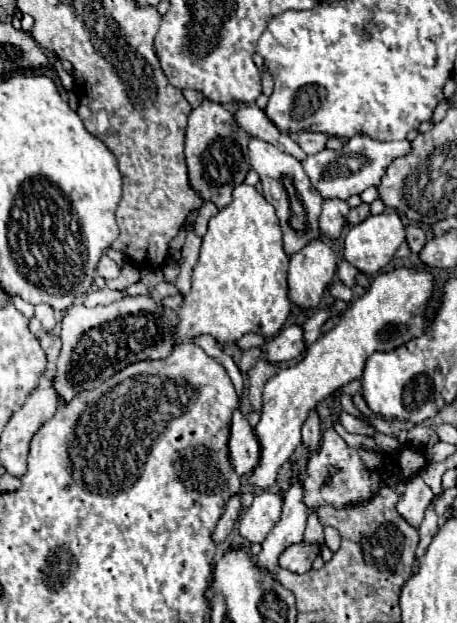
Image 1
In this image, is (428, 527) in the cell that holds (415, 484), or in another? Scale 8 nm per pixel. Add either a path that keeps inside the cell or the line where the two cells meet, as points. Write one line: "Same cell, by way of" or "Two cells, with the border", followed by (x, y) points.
Two cells, with the border (418, 529), (418, 527), (421, 525), (421, 522), (423, 521), (427, 506), (429, 506), (431, 500), (435, 496)

